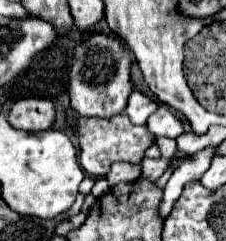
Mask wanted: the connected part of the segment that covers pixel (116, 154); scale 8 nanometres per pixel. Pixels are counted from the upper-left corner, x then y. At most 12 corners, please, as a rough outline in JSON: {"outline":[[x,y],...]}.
{"outline":[[126,114],[74,116],[80,166],[140,164],[156,136]]}

